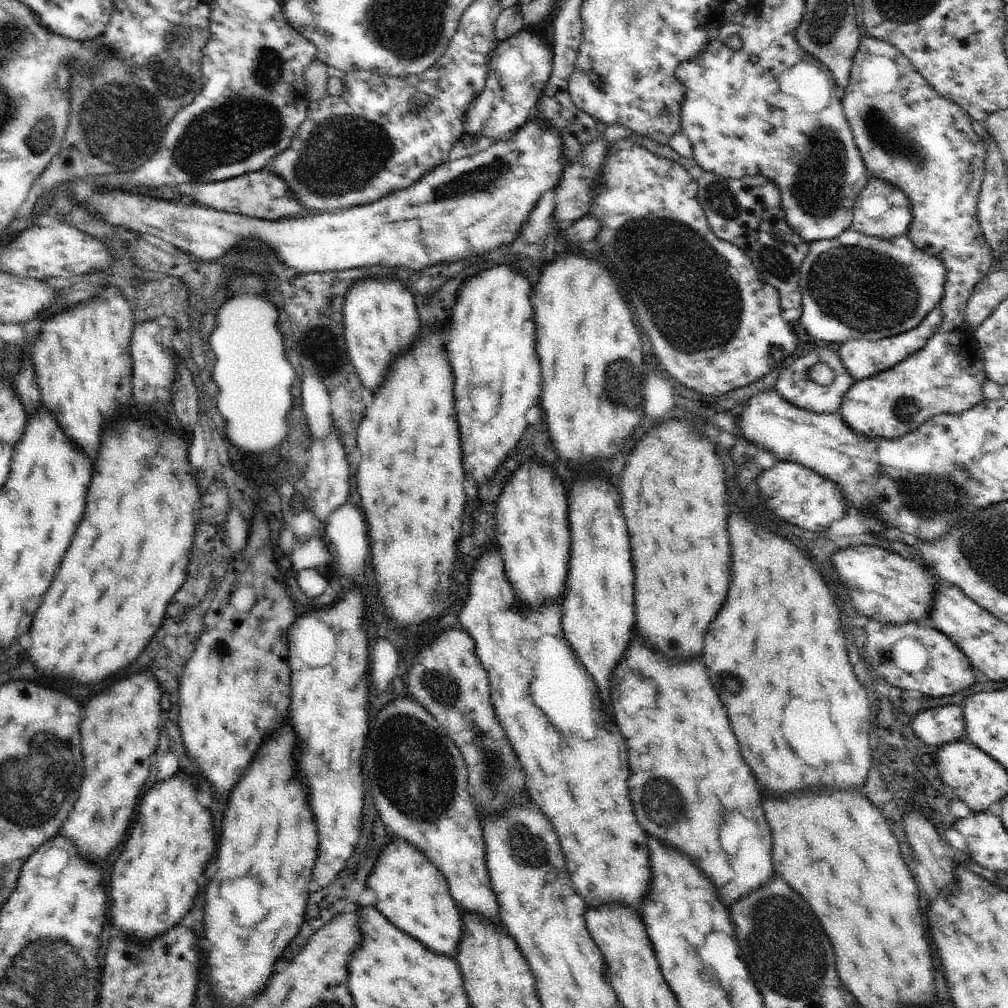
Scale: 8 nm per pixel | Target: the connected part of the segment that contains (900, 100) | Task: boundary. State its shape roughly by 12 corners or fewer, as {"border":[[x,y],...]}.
{"border":[[864,36],[842,104],[906,236],[945,266],[938,332],[994,270],[987,150],[959,104]]}

